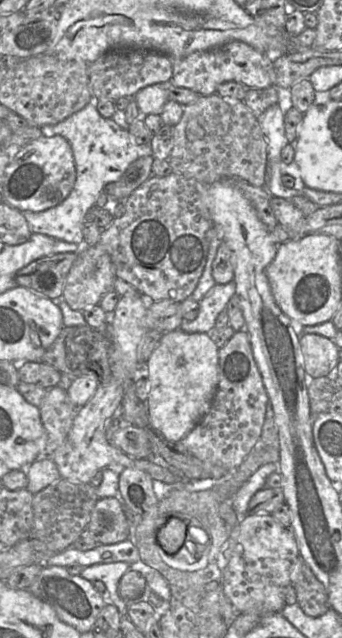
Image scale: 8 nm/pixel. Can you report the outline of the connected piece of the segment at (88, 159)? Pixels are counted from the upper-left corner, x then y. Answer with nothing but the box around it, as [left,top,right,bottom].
[23,100,151,243]

